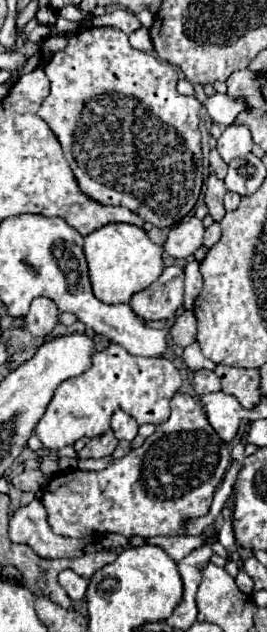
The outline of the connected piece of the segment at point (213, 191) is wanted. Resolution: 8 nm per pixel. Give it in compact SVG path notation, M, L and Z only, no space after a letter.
M211 175L207 179L207 193L205 193L205 205L209 207L209 213L215 223L219 223L225 217L225 207L223 207L223 197L225 197L225 185L221 179Z

